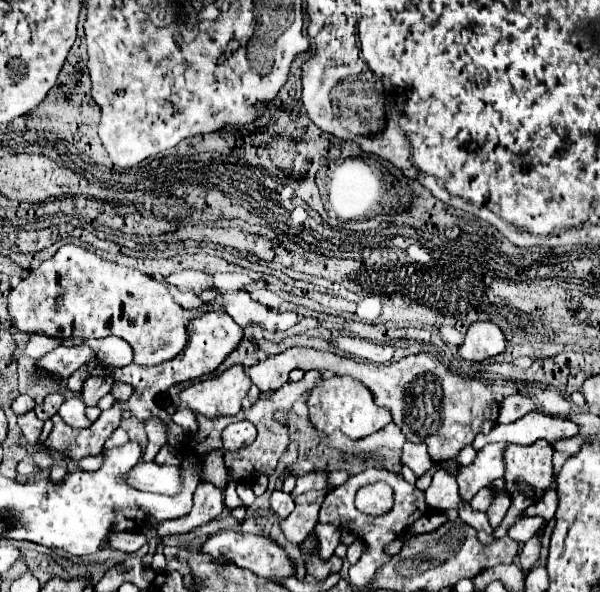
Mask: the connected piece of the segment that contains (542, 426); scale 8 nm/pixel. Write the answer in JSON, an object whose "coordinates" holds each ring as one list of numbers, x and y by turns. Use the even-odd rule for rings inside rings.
{"coordinates":[[530,412,524,418,504,426,498,424,488,434,478,434,474,440,474,448,482,450,486,444,492,442,510,442,510,444,532,444,536,440,548,440,554,442,558,438,570,438,578,434,578,426,570,420,546,416,540,412]]}

